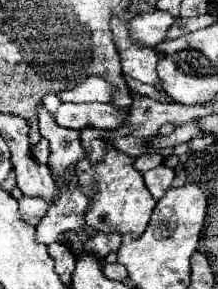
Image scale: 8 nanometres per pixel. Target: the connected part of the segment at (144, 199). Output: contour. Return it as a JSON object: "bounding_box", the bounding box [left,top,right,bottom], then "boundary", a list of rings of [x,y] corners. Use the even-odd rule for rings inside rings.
{"bounding_box":[81,126,155,236],"boundary":[[[85,126],[81,130],[81,140],[85,144],[85,154],[91,158],[95,172],[97,172],[97,198],[95,202],[87,208],[87,218],[85,222],[95,228],[97,232],[105,234],[131,234],[131,236],[141,236],[149,224],[151,212],[155,208],[155,200],[149,194],[143,174],[135,170],[133,158],[127,154],[121,154],[107,142],[107,132],[95,126]]]}

